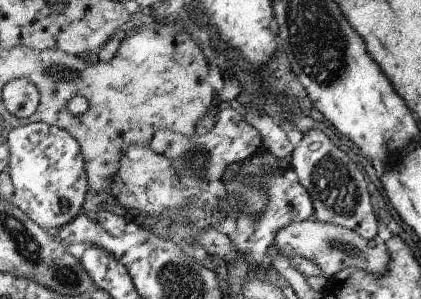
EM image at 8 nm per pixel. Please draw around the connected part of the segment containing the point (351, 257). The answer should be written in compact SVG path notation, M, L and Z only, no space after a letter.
M313 217L282 228L275 238L275 244L286 258L299 256L312 261L328 280L347 268L357 268L375 277L383 277L389 271L389 252L380 236L366 240L357 232L317 221Z

